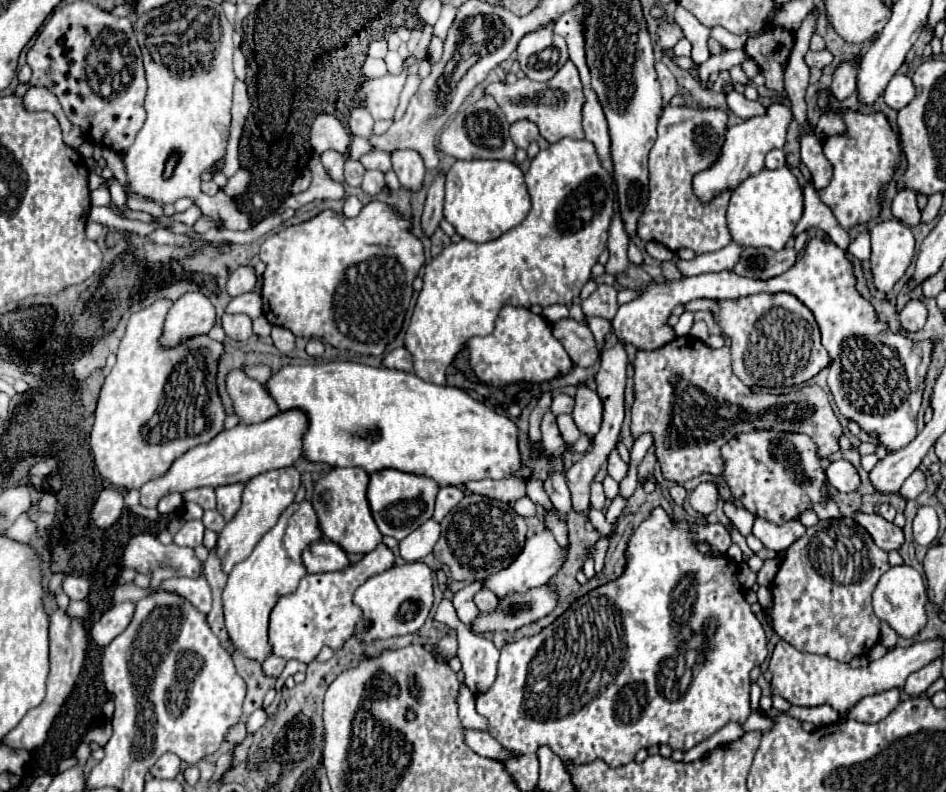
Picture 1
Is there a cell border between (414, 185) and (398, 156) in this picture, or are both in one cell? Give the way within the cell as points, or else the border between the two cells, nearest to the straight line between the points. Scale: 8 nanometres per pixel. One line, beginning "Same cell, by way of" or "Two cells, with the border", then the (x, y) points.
Same cell, by way of (408, 183), (406, 172)

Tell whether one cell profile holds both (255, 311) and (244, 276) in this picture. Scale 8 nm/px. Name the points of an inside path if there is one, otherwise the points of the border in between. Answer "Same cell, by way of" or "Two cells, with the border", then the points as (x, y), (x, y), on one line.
Two cells, with the border (230, 299), (233, 297), (238, 297), (239, 295), (243, 295), (243, 293), (254, 291)

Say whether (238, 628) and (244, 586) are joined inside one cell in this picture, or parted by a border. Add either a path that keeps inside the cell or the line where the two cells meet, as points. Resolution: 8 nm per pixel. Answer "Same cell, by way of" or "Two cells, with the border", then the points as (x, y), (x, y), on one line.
Same cell, by way of (243, 609)

